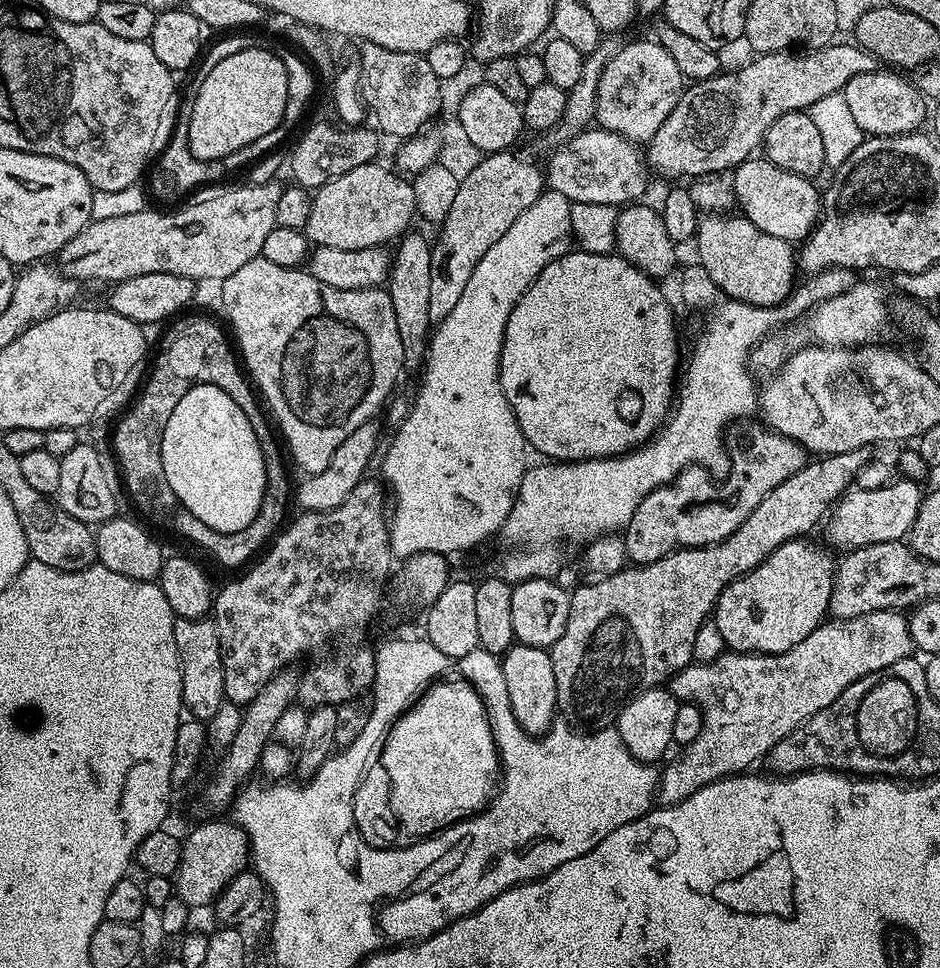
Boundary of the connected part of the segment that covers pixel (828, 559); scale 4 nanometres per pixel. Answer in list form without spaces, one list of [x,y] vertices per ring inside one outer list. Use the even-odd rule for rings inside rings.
[[[804,538],[787,540],[752,572],[725,586],[714,609],[714,623],[722,633],[725,649],[733,652],[754,652],[761,656],[782,654],[798,646],[802,638],[806,638],[825,623],[829,615],[828,604],[832,600],[836,560],[833,560],[833,553],[827,547],[819,548],[816,544],[807,544],[808,542]]]

